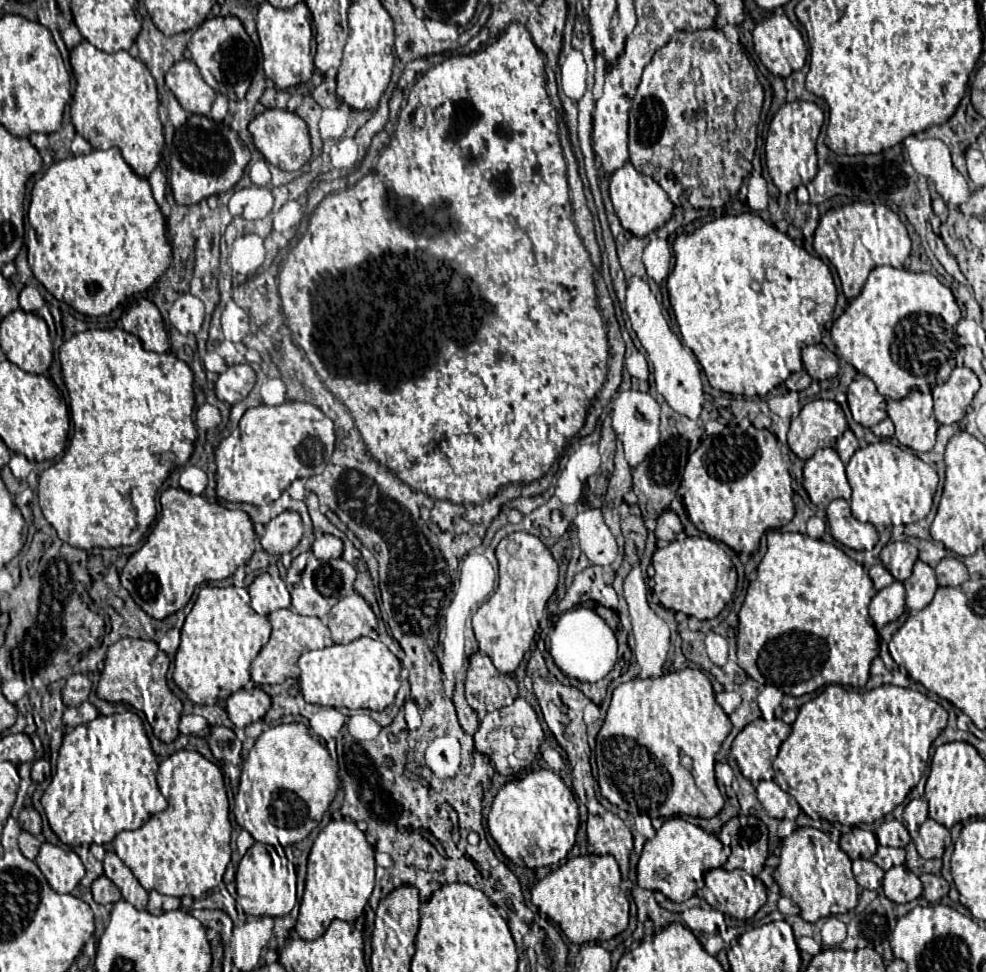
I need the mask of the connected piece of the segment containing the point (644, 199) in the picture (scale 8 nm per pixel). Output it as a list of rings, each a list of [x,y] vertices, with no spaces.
[[[627,161],[621,169],[617,169],[615,173],[611,173],[609,177],[609,195],[615,207],[615,213],[621,221],[621,225],[631,231],[637,237],[645,237],[651,231],[655,231],[657,227],[665,225],[673,213],[673,203],[667,197],[667,193],[661,189],[659,183],[655,183],[651,177],[639,173],[631,161]]]

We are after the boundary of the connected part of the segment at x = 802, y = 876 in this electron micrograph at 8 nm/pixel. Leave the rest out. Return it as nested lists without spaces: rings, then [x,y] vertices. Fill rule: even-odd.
[[[797,827],[789,837],[781,841],[781,863],[773,877],[781,887],[781,895],[799,905],[805,921],[817,921],[821,917],[839,915],[855,909],[858,904],[859,886],[851,873],[851,859],[841,851],[827,833],[813,827]]]

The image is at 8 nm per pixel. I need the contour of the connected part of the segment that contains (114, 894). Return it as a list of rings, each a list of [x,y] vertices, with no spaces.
[[[101,875],[101,877],[97,877],[97,879],[93,881],[91,893],[93,893],[93,899],[95,899],[97,903],[101,903],[101,905],[109,905],[109,903],[115,903],[115,901],[121,899],[121,891],[119,891],[117,885],[115,885],[111,879],[107,879],[105,875]]]

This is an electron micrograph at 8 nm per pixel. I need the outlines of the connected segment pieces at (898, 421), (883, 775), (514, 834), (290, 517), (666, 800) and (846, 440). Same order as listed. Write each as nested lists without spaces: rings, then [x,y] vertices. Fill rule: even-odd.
[[[911,391],[901,401],[887,399],[889,419],[895,423],[895,437],[913,451],[931,451],[935,445],[937,421],[933,415],[931,393]]]
[[[827,685],[821,695],[799,709],[791,735],[781,743],[779,755],[773,761],[775,781],[797,799],[811,819],[839,821],[841,825],[873,823],[901,805],[919,783],[929,761],[929,747],[945,725],[947,711],[919,691],[895,685],[881,685],[871,691]]]
[[[537,769],[521,779],[507,781],[497,791],[487,815],[487,827],[501,851],[515,865],[531,869],[557,865],[575,845],[575,835],[579,829],[577,801],[557,773],[551,769]]]
[[[285,511],[273,517],[265,525],[265,535],[261,537],[261,545],[271,555],[283,555],[297,547],[301,535],[303,535],[303,523],[299,513]]]
[[[681,669],[665,673],[655,679],[631,679],[613,691],[601,731],[597,733],[595,761],[597,781],[601,795],[619,809],[633,815],[647,813],[651,819],[689,815],[689,817],[715,817],[723,807],[723,795],[715,783],[715,753],[731,731],[727,713],[715,701],[711,681],[699,669]]]
[[[847,429],[847,431],[839,437],[839,441],[837,441],[837,445],[835,445],[835,449],[837,449],[837,453],[839,453],[839,457],[841,457],[841,461],[843,461],[845,465],[849,463],[851,455],[857,451],[857,447],[859,447],[859,443],[857,443],[857,437],[853,435],[851,429]]]

